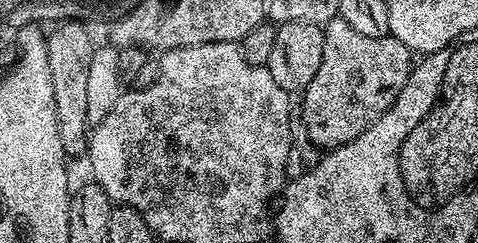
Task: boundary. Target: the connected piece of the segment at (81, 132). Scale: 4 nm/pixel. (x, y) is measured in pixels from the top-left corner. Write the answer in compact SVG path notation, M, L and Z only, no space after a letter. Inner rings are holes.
M78 19L59 22L49 32L47 53L49 54L49 74L53 74L53 100L57 110L57 135L61 137L61 146L68 157L82 157L89 143L89 125L87 115L87 80L89 78L89 62L97 47L96 41L91 41L91 32L86 23Z

